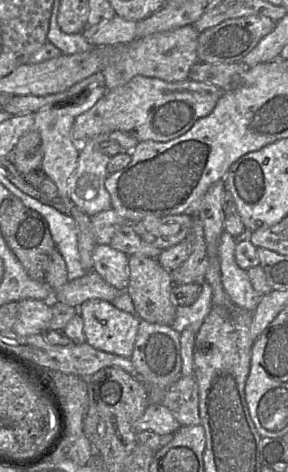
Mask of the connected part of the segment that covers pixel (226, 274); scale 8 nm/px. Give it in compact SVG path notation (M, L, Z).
M224 231L221 235L219 242L219 259L221 268L221 281L224 291L230 297L232 302L244 309L254 311L260 301L262 295L256 290L254 290L249 278L247 271L241 269L235 261L235 238L228 232Z

